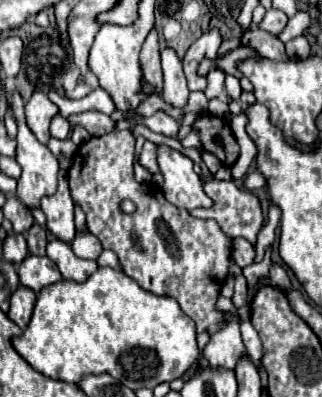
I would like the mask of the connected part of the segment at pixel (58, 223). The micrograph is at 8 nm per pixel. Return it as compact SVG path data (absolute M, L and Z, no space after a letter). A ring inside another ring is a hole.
M66 171L60 173L58 191L52 197L40 199L40 209L46 215L46 227L52 235L56 235L60 241L70 243L76 235L74 229L74 201L68 191L68 177Z

